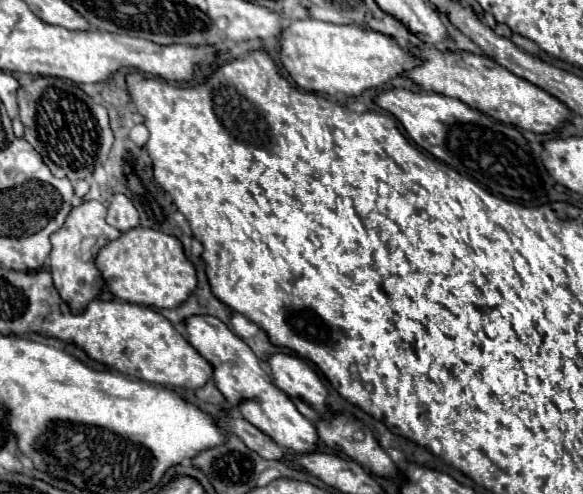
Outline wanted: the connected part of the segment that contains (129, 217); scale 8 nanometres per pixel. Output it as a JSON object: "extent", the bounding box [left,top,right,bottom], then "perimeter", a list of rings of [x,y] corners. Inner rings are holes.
{"extent":[108,193,140,233],"perimeter":[[[122,193],[112,195],[112,201],[108,205],[108,223],[114,225],[116,229],[120,229],[122,233],[140,225],[138,211],[126,195],[122,195]]]}

